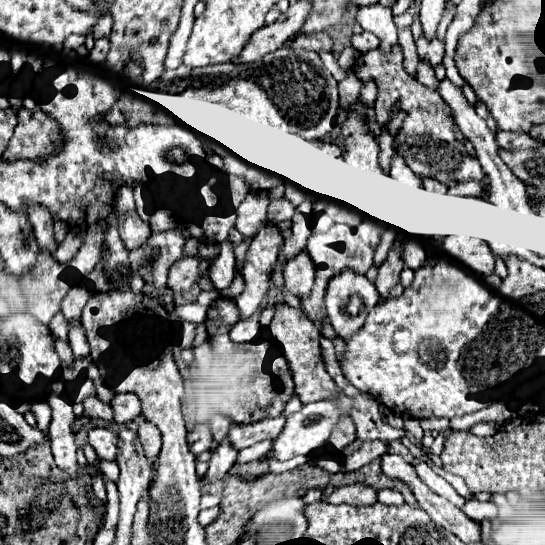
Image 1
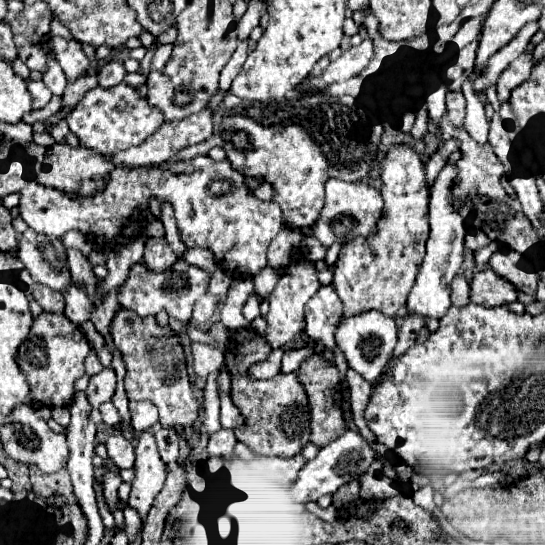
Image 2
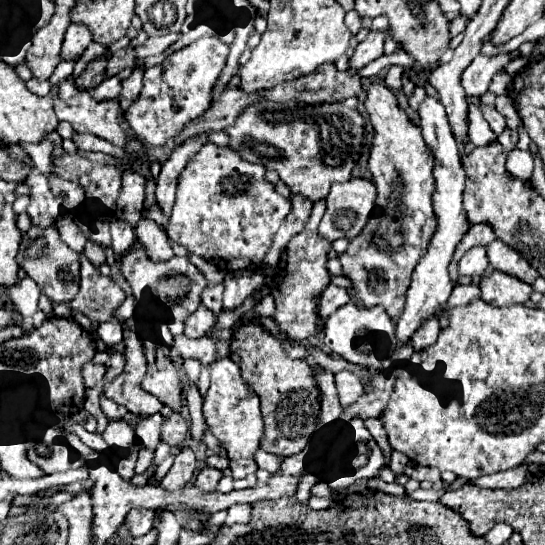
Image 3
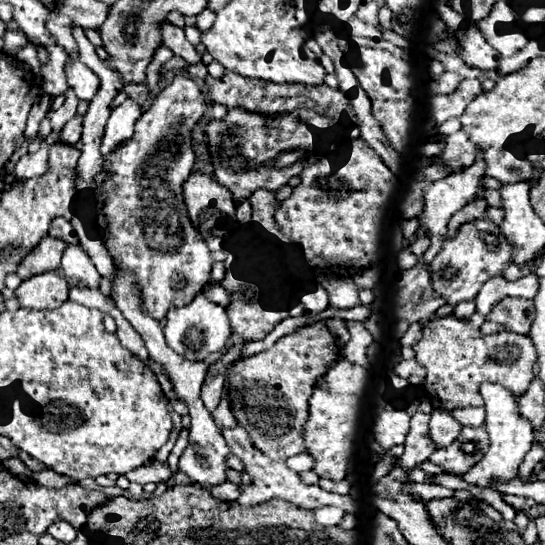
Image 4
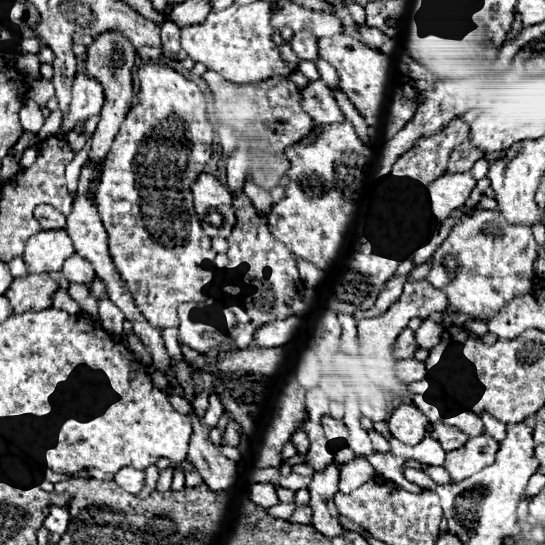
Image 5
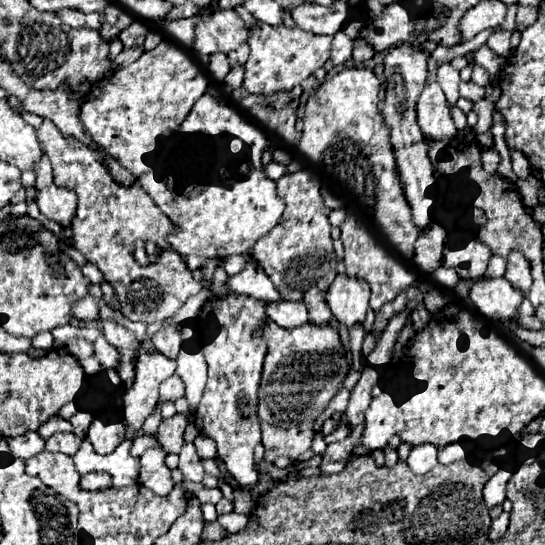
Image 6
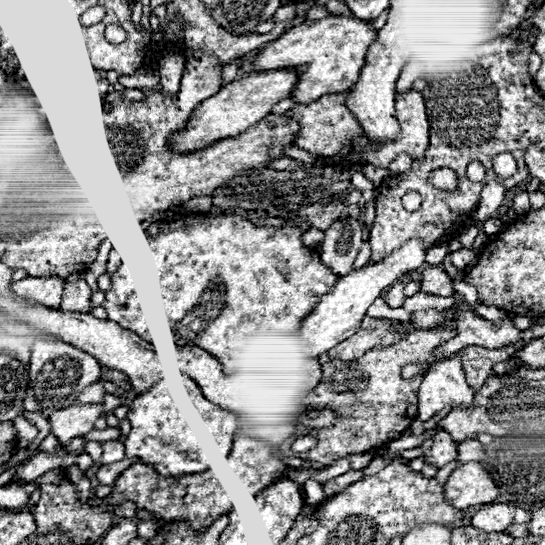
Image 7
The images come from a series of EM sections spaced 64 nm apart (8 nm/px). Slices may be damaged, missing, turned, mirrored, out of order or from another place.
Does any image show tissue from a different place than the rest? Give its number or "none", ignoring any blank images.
7

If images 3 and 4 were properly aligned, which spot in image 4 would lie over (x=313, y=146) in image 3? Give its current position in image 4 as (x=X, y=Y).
(x=251, y=149)

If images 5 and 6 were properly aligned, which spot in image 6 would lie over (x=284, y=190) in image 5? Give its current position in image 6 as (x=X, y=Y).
(x=262, y=174)

